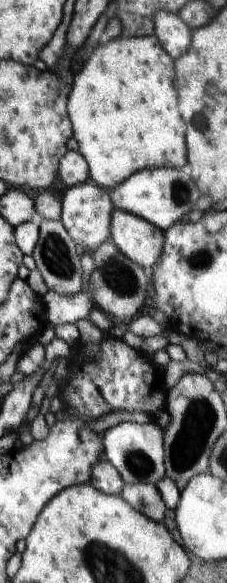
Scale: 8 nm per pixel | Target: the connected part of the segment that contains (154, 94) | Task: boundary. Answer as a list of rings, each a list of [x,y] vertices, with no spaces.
[[[155,35],[148,37],[123,37],[119,36],[114,39],[106,39],[97,45],[87,62],[84,62],[77,72],[75,72],[72,82],[72,92],[69,93],[68,111],[72,119],[72,127],[74,130],[74,138],[78,141],[80,153],[88,161],[89,174],[92,174],[93,180],[97,186],[104,187],[107,191],[112,192],[116,187],[123,184],[125,180],[132,174],[139,173],[143,168],[157,168],[157,166],[165,166],[165,168],[183,168],[187,164],[187,148],[185,148],[185,124],[179,116],[177,110],[177,94],[173,88],[175,76],[173,76],[173,60],[169,58],[168,51],[163,47]]]

